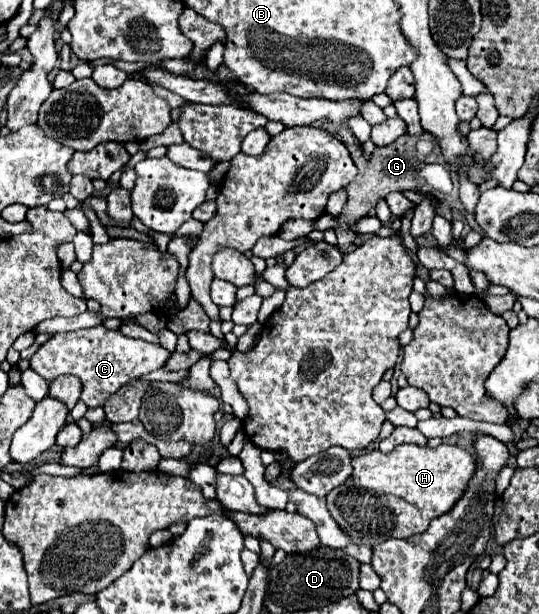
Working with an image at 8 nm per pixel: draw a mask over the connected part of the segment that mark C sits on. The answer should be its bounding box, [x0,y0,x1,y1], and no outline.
[31,326,171,408]

